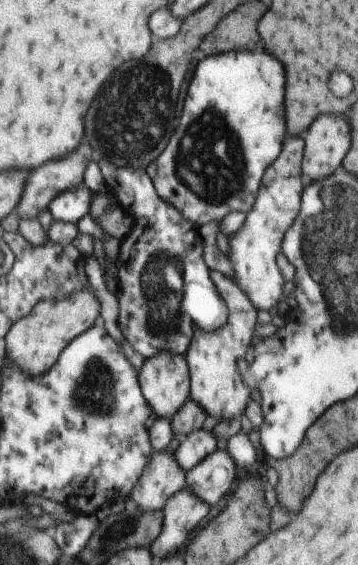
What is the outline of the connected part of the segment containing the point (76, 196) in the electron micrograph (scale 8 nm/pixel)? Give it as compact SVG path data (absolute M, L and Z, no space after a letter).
M83 184L73 186L53 198L49 211L53 219L59 222L79 222L83 216L90 214L93 196L95 192Z

